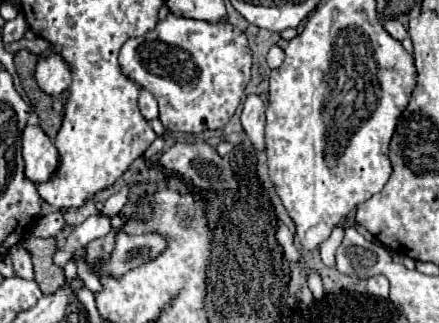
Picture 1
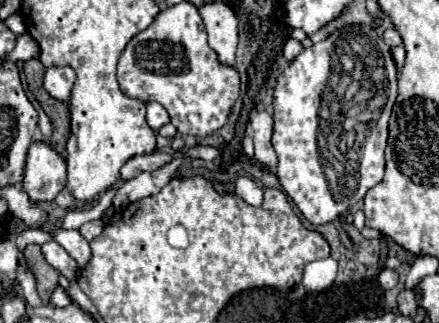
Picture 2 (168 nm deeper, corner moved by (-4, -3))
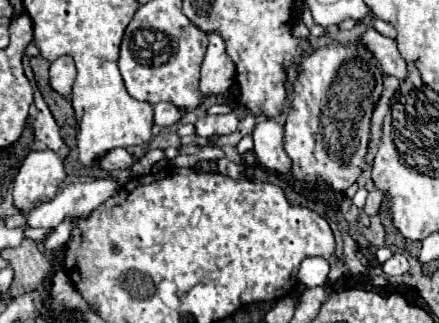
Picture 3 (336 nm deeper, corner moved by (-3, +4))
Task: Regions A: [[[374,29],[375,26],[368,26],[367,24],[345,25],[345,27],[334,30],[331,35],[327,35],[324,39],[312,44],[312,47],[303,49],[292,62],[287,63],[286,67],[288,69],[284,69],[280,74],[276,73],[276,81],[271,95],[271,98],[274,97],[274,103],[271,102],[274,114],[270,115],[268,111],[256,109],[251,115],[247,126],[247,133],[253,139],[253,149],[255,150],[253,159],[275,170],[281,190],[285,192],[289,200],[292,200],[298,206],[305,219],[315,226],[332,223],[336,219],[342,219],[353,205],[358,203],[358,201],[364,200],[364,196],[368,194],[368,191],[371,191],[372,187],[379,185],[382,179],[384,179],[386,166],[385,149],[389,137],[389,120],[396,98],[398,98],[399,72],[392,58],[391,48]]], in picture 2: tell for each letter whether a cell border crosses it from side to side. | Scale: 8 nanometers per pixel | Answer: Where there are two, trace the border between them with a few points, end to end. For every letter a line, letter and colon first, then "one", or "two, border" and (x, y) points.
A: two, border (273, 115), (270, 142), (276, 155), (276, 166), (274, 169)

